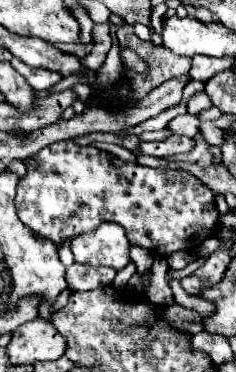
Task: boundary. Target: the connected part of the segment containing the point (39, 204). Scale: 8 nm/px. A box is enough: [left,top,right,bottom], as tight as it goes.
[16,142,218,256]

